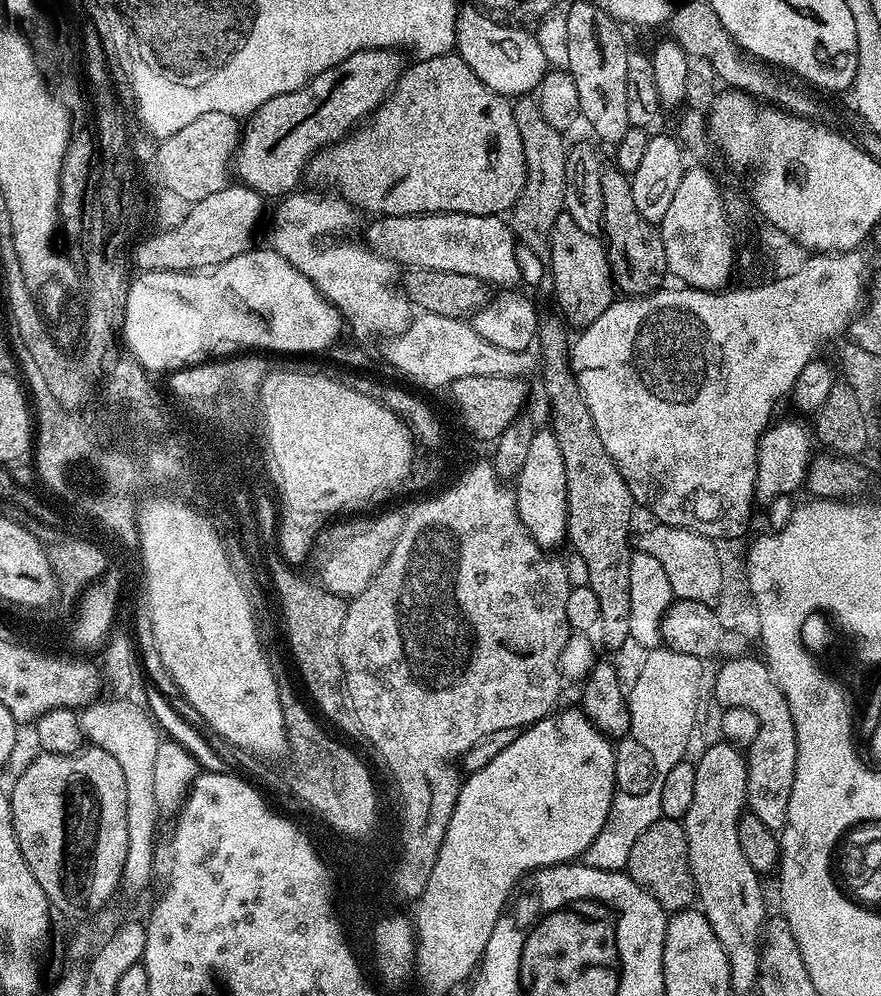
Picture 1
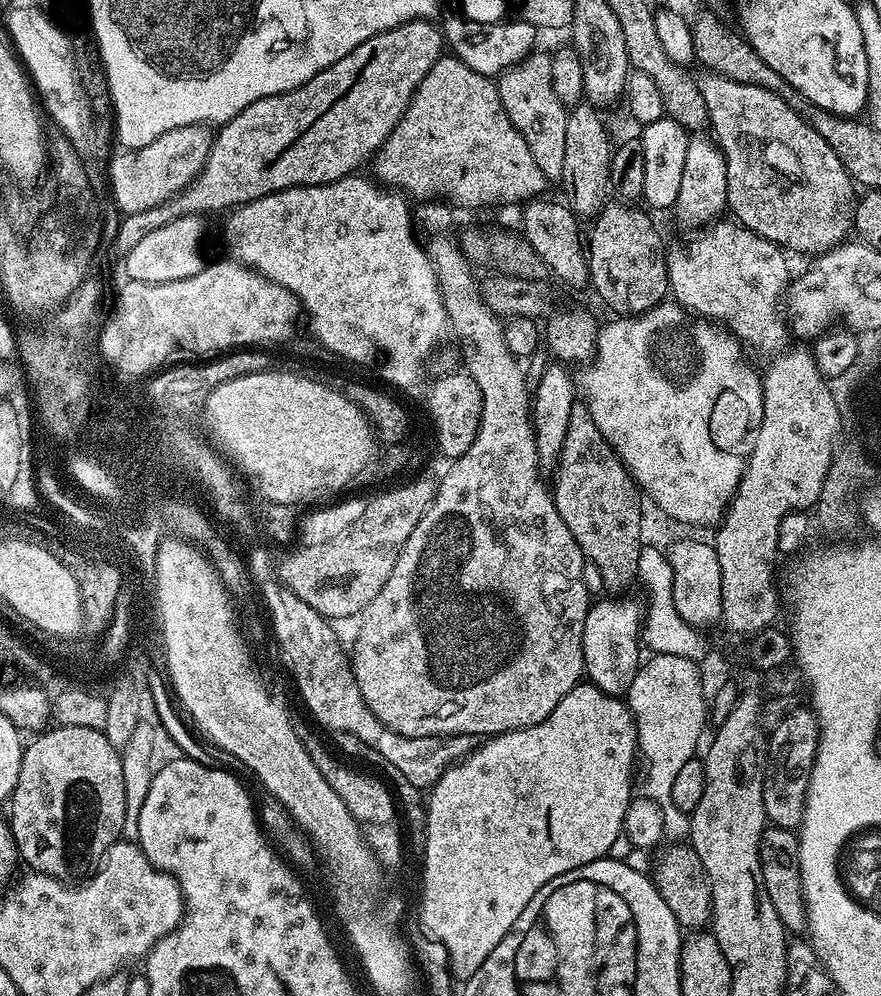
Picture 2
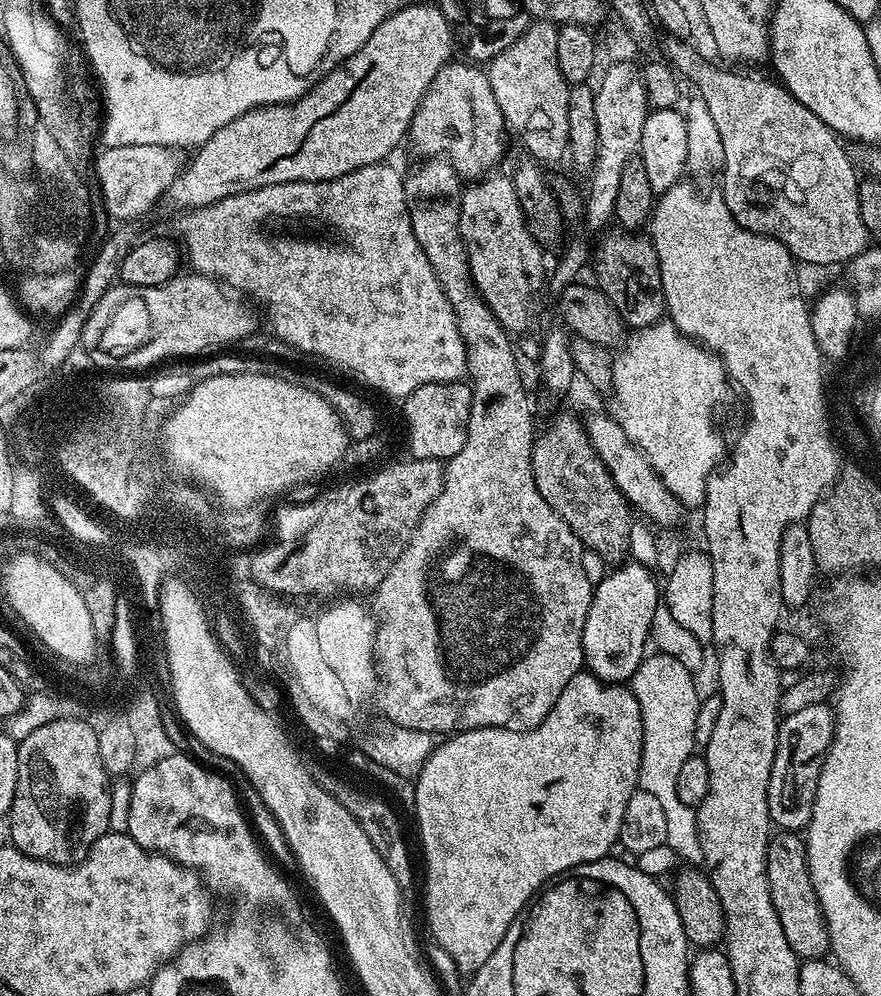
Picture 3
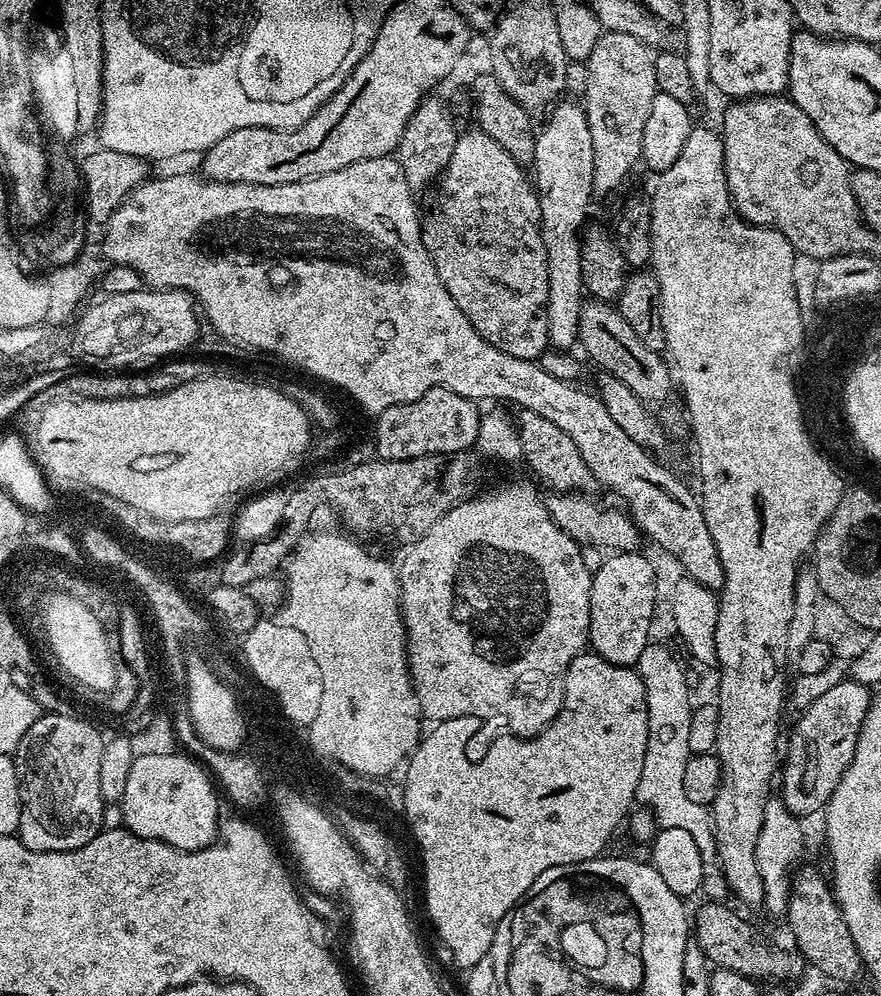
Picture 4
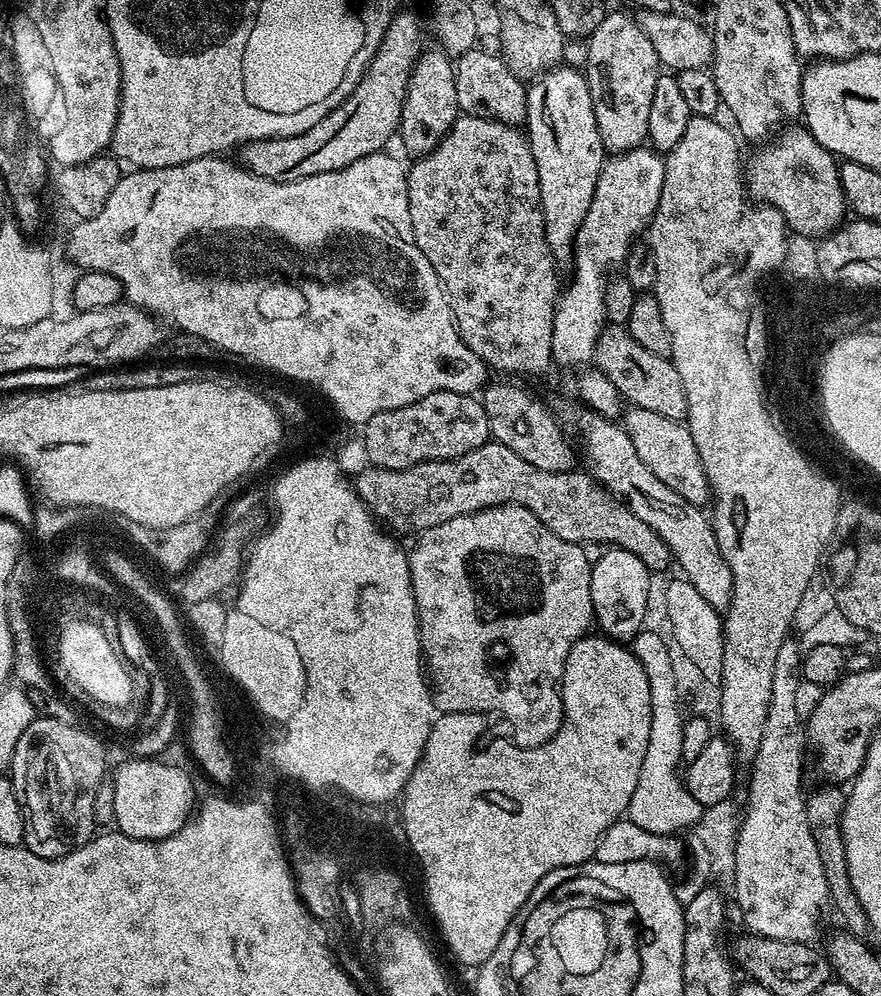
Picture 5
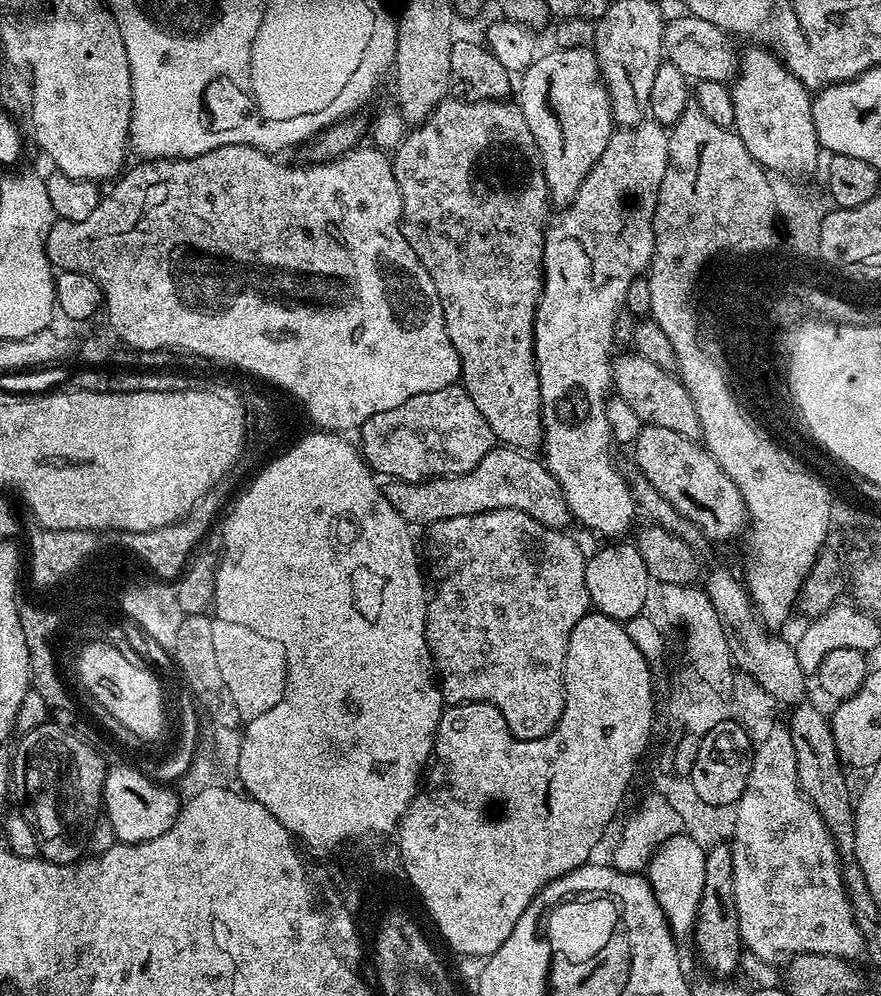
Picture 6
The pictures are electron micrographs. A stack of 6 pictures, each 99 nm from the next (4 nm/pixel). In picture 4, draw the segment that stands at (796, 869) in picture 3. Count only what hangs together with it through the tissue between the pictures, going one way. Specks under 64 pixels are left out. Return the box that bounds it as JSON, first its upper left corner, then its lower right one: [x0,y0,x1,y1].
[786,868,862,980]

